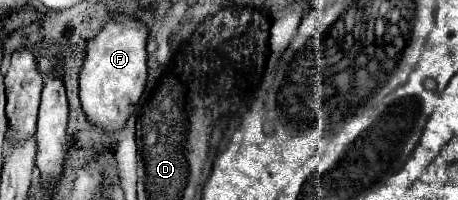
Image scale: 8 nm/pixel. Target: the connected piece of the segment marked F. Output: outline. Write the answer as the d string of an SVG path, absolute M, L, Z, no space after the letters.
M115 16L111 22L103 26L103 30L93 38L93 44L89 44L81 74L79 74L79 86L81 86L81 106L87 116L87 120L105 130L105 132L117 132L125 126L127 118L131 116L133 108L137 106L145 84L147 84L147 28L139 20L131 16Z

